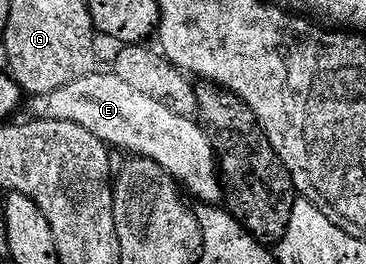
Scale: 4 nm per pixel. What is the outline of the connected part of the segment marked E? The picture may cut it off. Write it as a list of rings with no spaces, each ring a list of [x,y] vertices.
[[[95,71],[89,76],[79,78],[79,82],[71,82],[51,94],[34,96],[28,104],[28,115],[32,119],[73,122],[75,126],[83,126],[83,130],[95,134],[95,138],[99,138],[110,149],[122,148],[125,152],[133,152],[129,154],[134,157],[155,162],[171,179],[176,180],[186,193],[189,191],[195,199],[202,200],[202,205],[217,206],[222,203],[223,181],[217,167],[217,155],[213,153],[213,147],[204,127],[196,119],[175,114],[167,110],[167,106],[159,106],[155,98],[147,98],[147,94],[139,94],[135,86],[127,86],[127,82],[113,75],[112,71]]]

